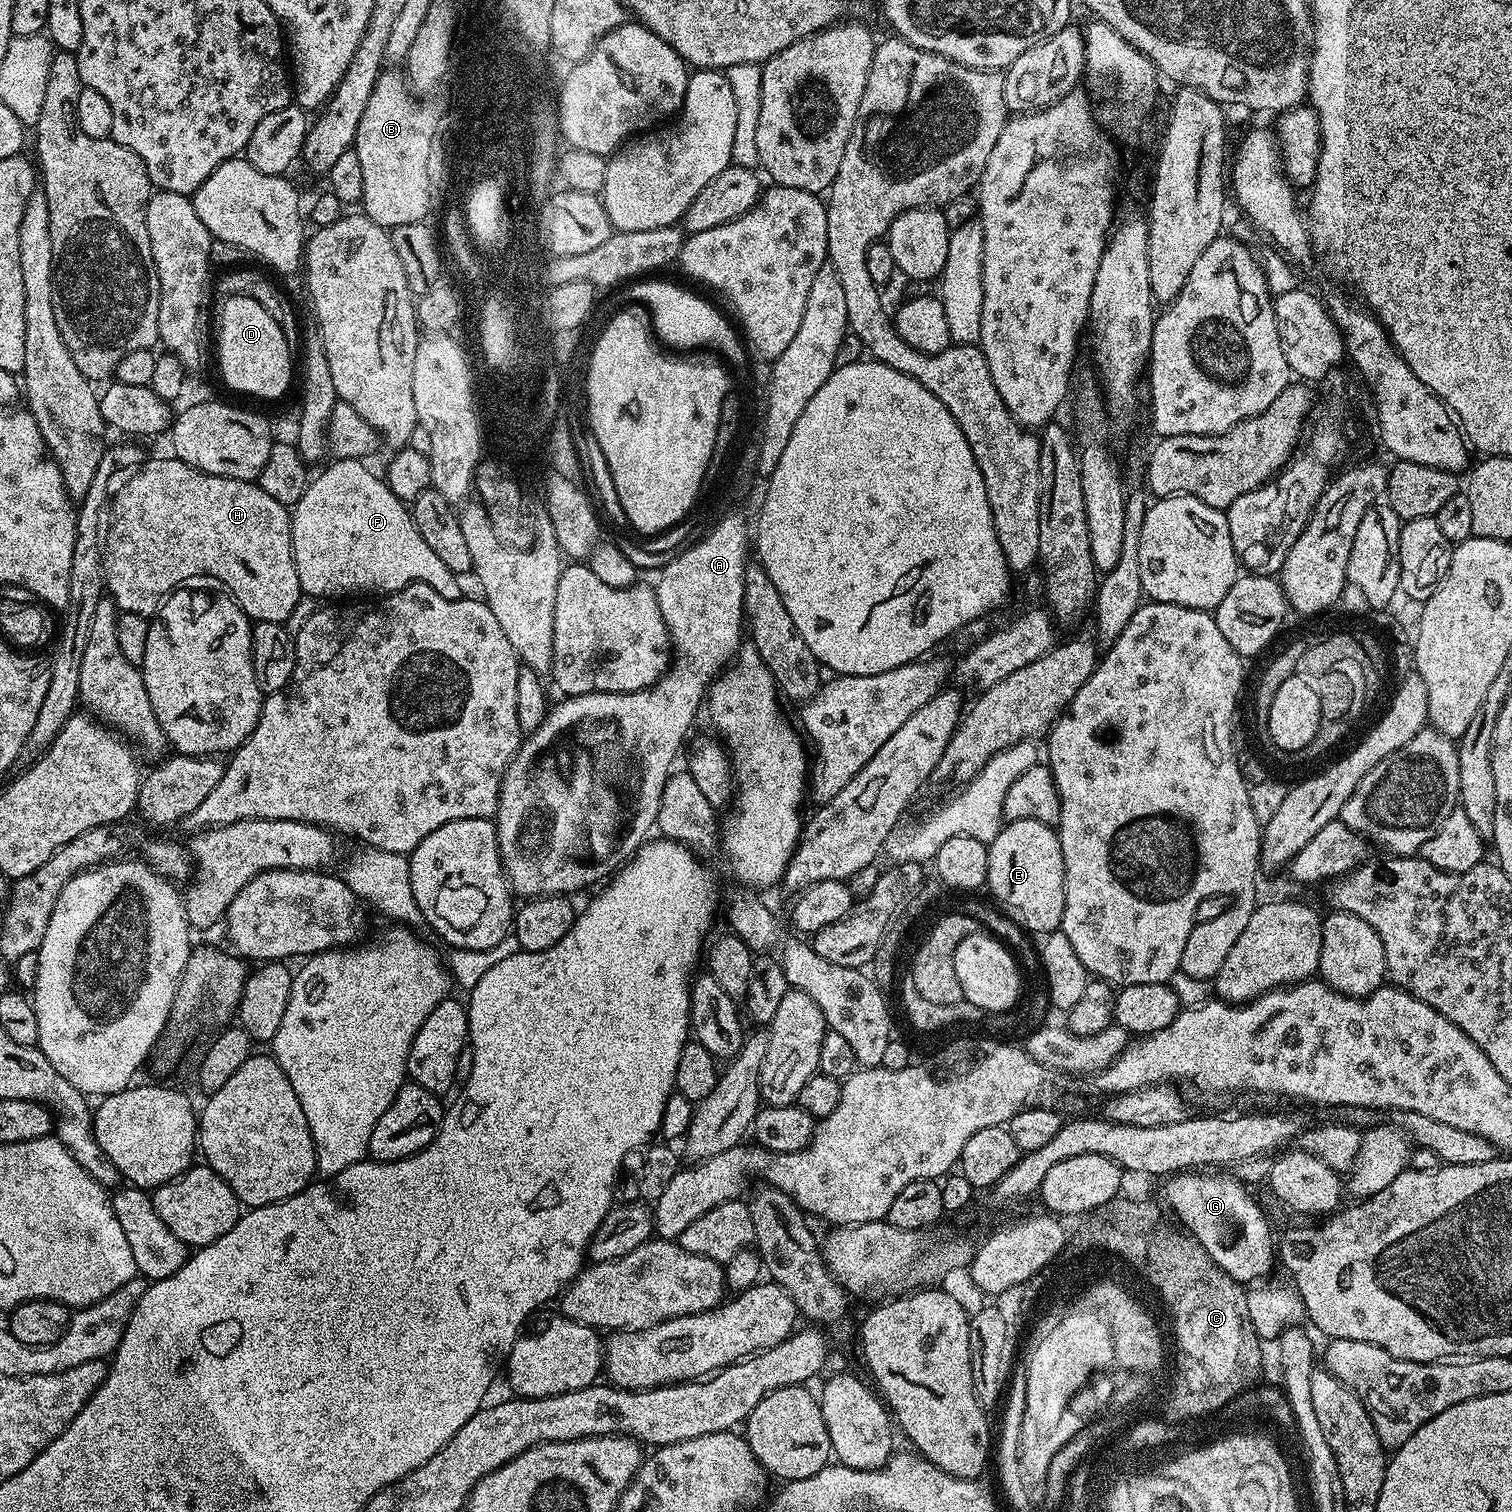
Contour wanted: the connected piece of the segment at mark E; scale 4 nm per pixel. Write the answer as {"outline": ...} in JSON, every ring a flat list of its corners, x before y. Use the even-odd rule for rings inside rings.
{"outline":[[1010,820,1000,829,998,838,988,845,988,883,987,891,992,891,1000,908,1020,928,1028,932,1047,934,1059,929,1062,914,1066,906,1064,893,1064,863,1062,862,1062,846,1057,829,1050,824,1037,820]]}

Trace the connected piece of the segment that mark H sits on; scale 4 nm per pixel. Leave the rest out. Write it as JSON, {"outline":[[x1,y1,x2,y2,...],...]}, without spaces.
{"outline":[[175,458,167,459,145,459,144,463,129,475,126,486,122,486,122,490,118,490,118,494,113,496,110,501,112,533,109,536,107,533,106,547,104,548,104,582,107,595,116,604,117,609,120,612,142,614,151,618,159,612,161,604,168,599,170,593,175,591,180,585,183,585,180,583,198,576,210,576,226,584,227,588,225,589,230,593,232,599,236,601,236,605,247,614,249,620,253,622,274,622,275,624,287,622,294,610,294,606,298,606,302,595,300,583,298,582,298,570,292,553,292,517,289,509,285,505,274,502,274,498,270,498,270,494,266,494,266,490,262,490,259,483,251,480,235,480,234,478,211,476,202,470,192,468,181,460]]}

